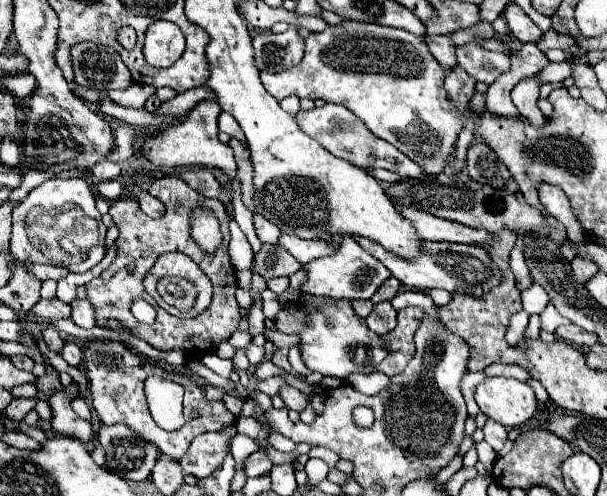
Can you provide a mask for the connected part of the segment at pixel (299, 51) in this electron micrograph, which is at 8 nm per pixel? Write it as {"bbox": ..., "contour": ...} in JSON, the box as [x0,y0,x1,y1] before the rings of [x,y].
{"bbox":[253,31,305,73],"contour":[[[263,31],[253,37],[253,49],[259,71],[279,73],[301,61],[305,45],[297,33],[275,35],[271,31]]]}

